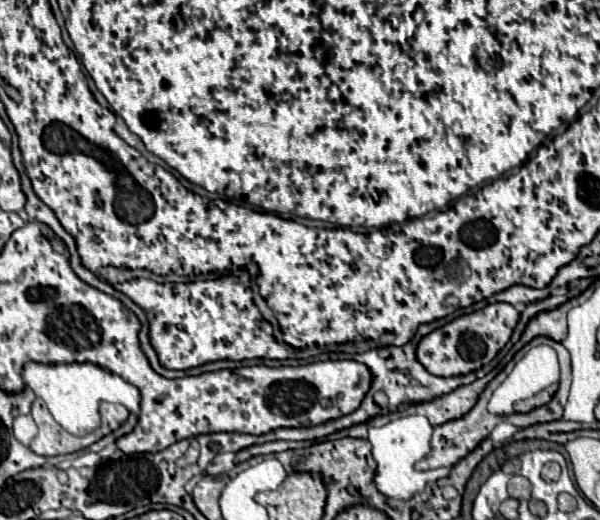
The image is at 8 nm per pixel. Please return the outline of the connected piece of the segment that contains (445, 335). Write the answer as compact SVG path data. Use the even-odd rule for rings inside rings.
M508 303L486 305L484 309L474 311L470 315L462 315L452 323L446 323L444 327L426 335L418 345L418 361L422 361L422 365L432 375L440 377L468 375L488 365L500 353L500 349L510 341L518 321L520 321L520 311Z

